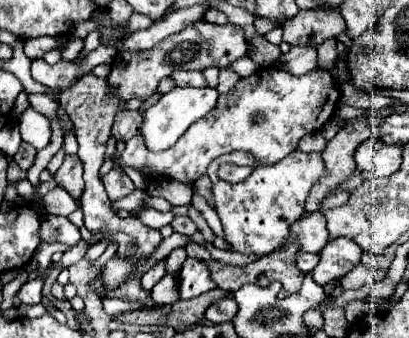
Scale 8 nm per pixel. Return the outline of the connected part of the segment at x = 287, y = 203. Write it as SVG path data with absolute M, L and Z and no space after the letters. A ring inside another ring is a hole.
M295 150L273 166L257 166L251 176L239 184L225 182L217 176L217 168L221 164L233 164L233 154L215 158L207 170L213 182L215 210L221 218L225 240L235 252L243 254L269 254L279 248L289 232L291 222L305 212L309 190L325 176L325 162L319 152L305 154Z

